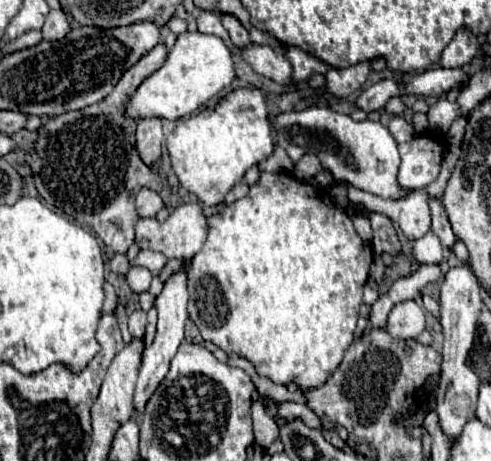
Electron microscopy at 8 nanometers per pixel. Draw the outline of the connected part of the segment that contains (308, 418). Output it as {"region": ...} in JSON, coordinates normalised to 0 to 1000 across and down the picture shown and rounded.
{"region":[[[605,872],[564,876],[564,894],[560,894],[556,911],[564,915],[564,924],[580,924],[597,911],[613,911],[629,928],[654,928],[654,911],[621,876],[605,876]]]}

